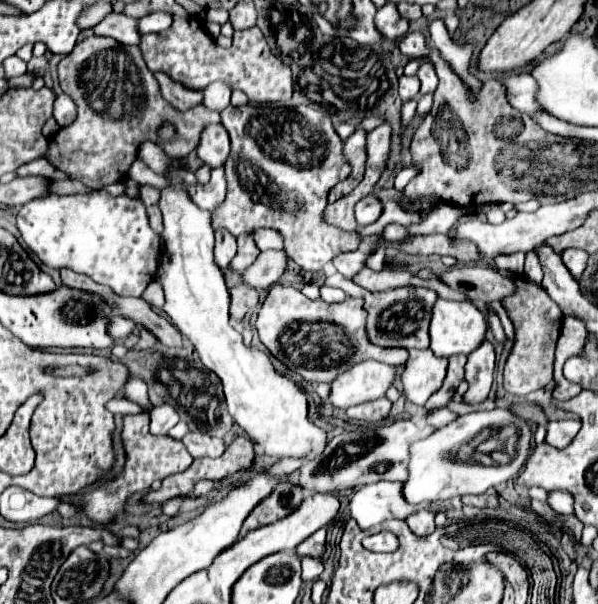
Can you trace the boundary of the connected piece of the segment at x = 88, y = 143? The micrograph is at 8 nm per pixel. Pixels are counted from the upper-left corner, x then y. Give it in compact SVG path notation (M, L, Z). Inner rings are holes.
M94 35L94 37L88 37L82 43L78 43L74 47L74 51L60 61L58 79L60 79L62 91L66 91L66 95L70 95L74 99L74 103L78 107L78 119L66 127L60 127L52 135L48 151L44 153L44 159L48 159L48 163L54 165L58 171L66 173L68 179L78 179L90 189L102 189L106 185L124 181L130 165L138 159L138 147L144 141L152 141L152 143L160 145L168 157L188 157L196 149L204 125L220 123L220 115L212 109L206 109L202 103L188 109L186 113L176 111L168 101L164 103L158 81L146 67L140 47L122 45L110 37ZM164 123L174 125L174 129L178 133L178 137L174 137L174 141L162 141L158 137L158 129Z

